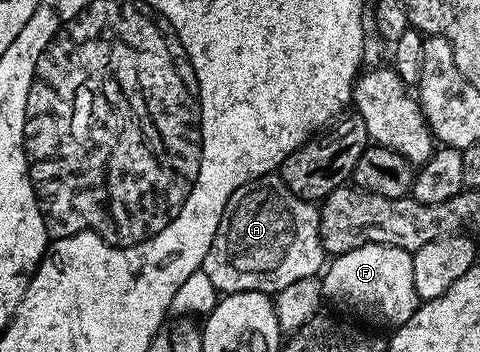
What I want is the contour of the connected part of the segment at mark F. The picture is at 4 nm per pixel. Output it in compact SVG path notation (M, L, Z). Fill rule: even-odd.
M369 243L343 255L335 255L329 260L328 266L321 276L322 294L327 300L335 299L342 307L351 307L362 319L383 323L384 326L390 327L389 329L403 327L418 312L420 306L416 285L412 283L413 260L413 254L405 251L403 247L383 243Z

